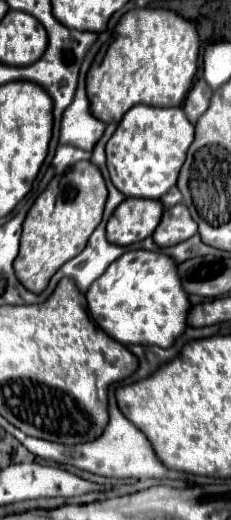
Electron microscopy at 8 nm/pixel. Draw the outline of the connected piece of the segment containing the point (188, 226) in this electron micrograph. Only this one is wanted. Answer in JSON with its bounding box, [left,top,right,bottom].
[153,205,197,247]

